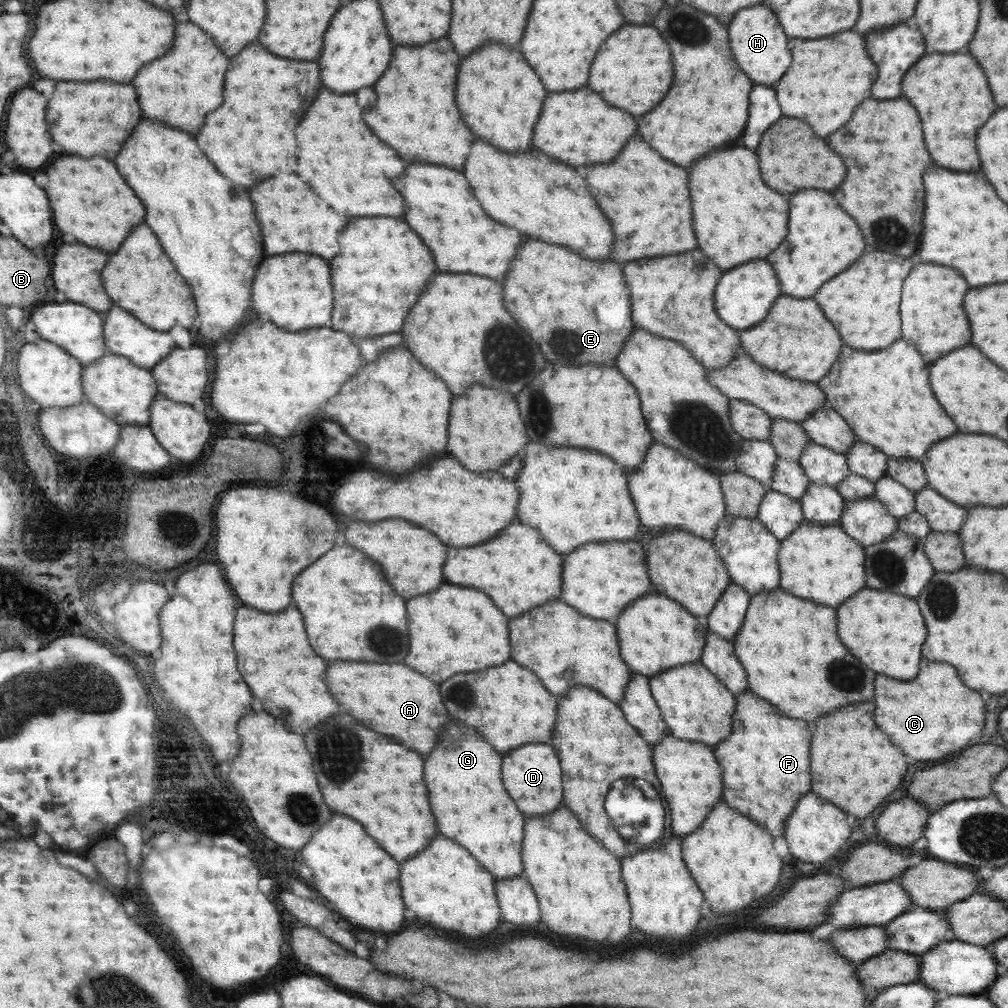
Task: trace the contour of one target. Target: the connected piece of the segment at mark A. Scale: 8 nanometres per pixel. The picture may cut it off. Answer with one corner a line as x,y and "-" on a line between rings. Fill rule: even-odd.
330,662
326,666
326,686
330,686
330,694
338,698
338,704
342,706
342,712
354,714
360,722
366,722
366,726
374,726
378,734
394,736
404,746
410,746
412,750
418,750
420,754
428,754
436,744
436,734
440,732
440,726
448,722
448,712
444,708
446,698
440,698
438,684
428,680
426,676
410,670
404,664
374,664
374,662

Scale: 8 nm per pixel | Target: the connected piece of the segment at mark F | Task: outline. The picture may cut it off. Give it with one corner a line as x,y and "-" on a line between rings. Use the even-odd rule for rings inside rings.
748,690
736,695
736,712
734,718
734,734
713,746
718,750
718,762
722,762
722,770
726,770
726,794
724,800
730,806
738,806
742,814
750,814
750,818
758,818
766,830
774,830
774,838
780,838
785,831
786,818
794,810
800,796
810,790
810,724
804,720
794,720
788,716
780,716
778,708
764,702
760,696

